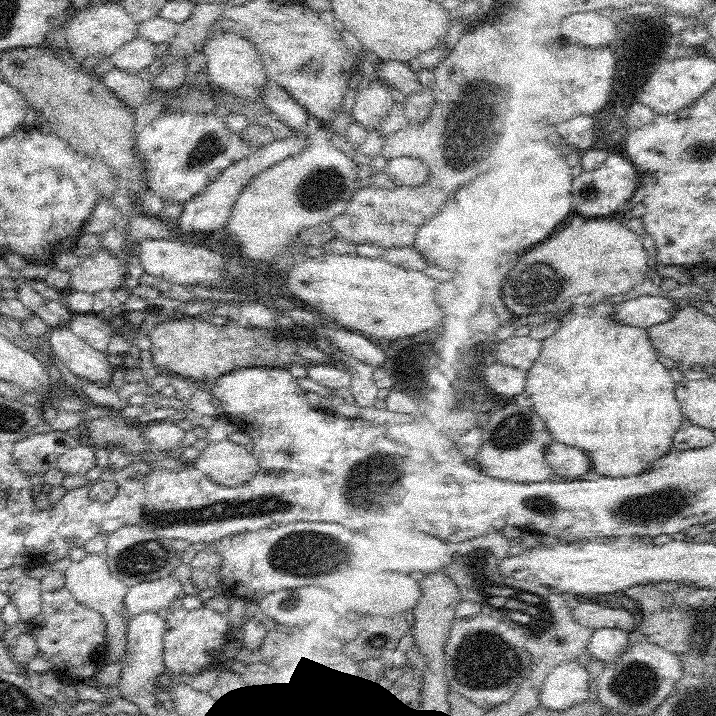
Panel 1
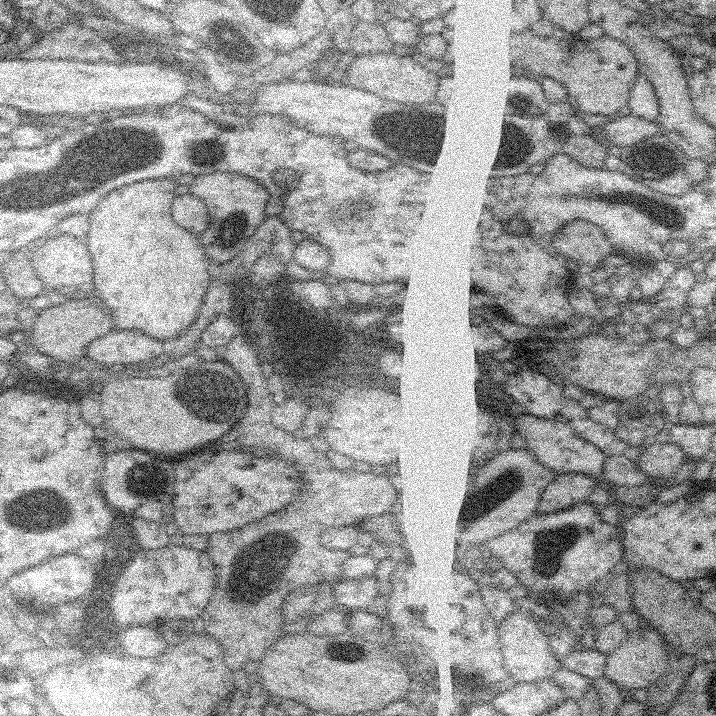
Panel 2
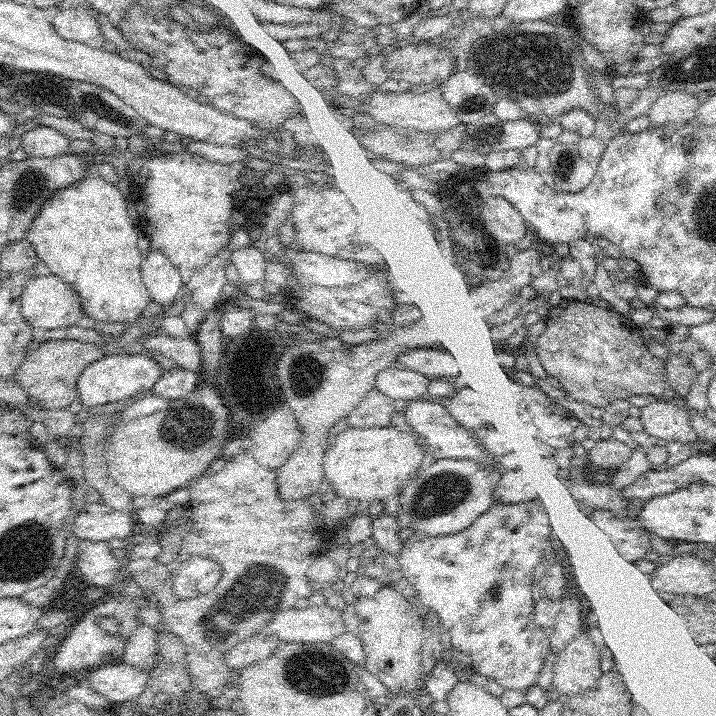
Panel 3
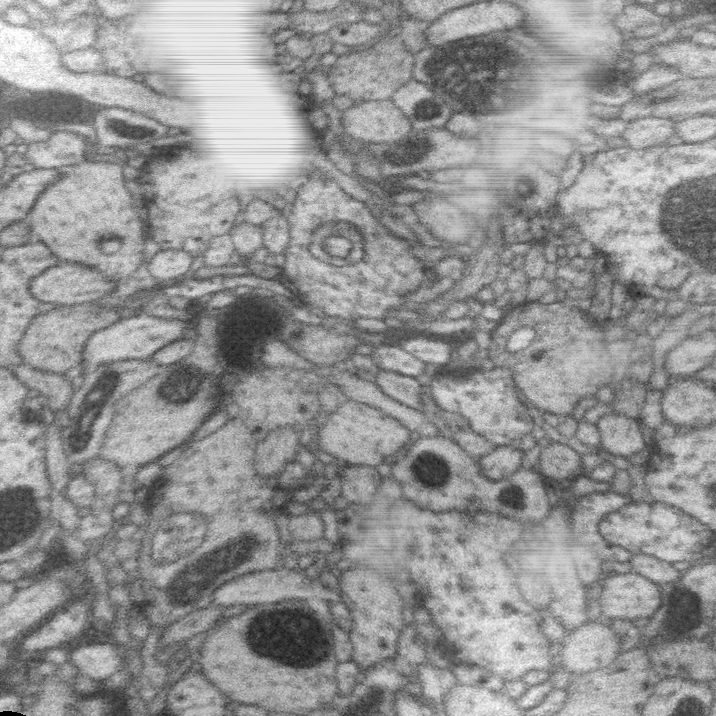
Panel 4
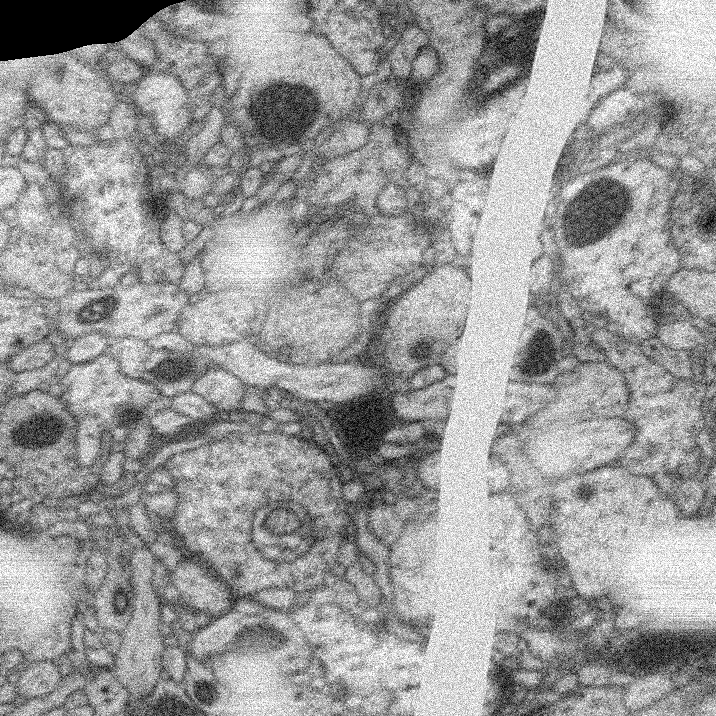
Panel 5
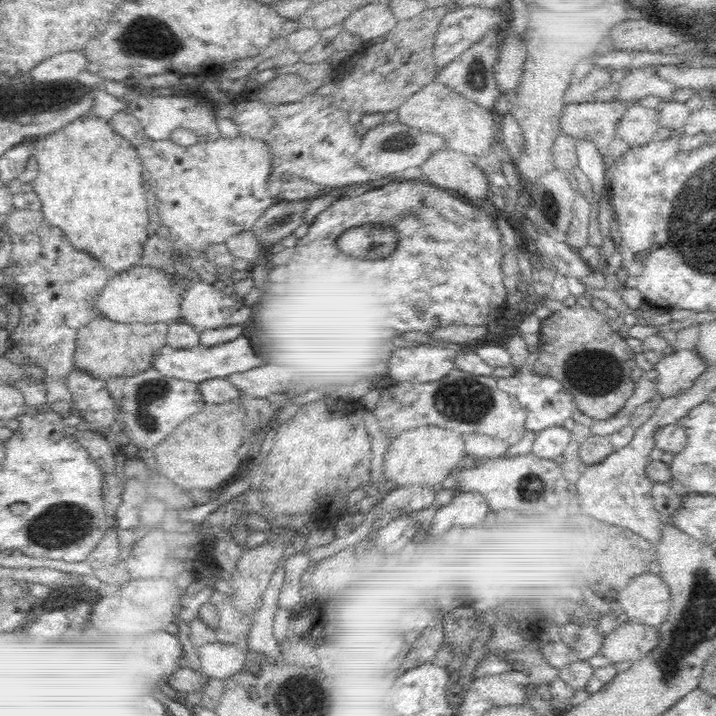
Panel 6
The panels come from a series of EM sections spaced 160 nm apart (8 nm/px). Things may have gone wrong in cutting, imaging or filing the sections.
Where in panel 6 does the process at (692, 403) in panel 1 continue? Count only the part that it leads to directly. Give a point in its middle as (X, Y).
(149, 295)

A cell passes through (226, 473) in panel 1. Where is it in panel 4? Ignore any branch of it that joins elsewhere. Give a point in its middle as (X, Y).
(440, 219)

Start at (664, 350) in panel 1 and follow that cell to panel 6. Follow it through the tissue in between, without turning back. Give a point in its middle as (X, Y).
(104, 349)

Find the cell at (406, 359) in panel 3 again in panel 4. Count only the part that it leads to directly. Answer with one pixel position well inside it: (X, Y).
(432, 352)

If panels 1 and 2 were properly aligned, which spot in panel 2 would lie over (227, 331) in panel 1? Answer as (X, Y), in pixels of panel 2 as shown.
(557, 386)

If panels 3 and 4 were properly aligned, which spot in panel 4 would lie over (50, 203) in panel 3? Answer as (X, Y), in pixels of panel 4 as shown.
(56, 203)

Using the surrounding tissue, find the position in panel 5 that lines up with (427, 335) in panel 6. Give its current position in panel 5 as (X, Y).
(228, 426)

